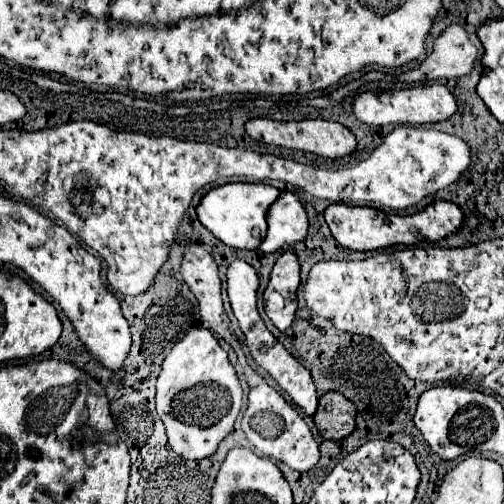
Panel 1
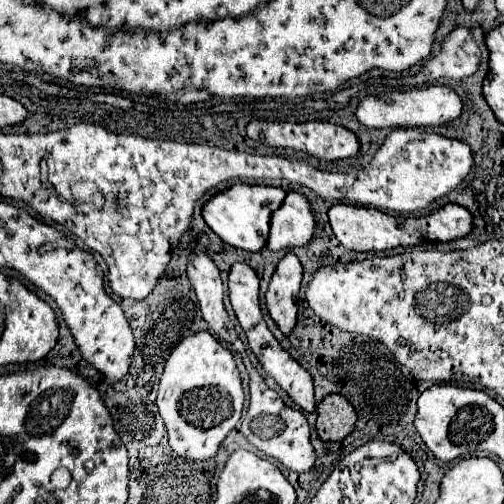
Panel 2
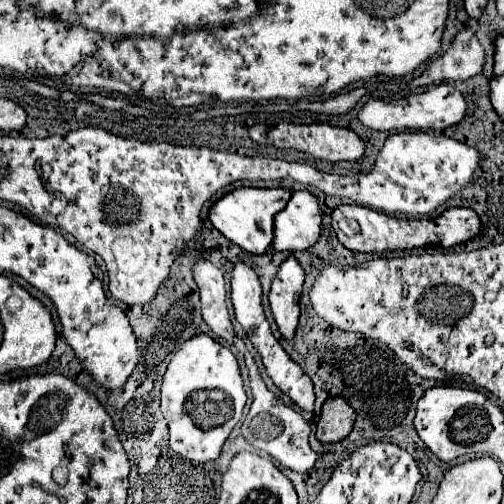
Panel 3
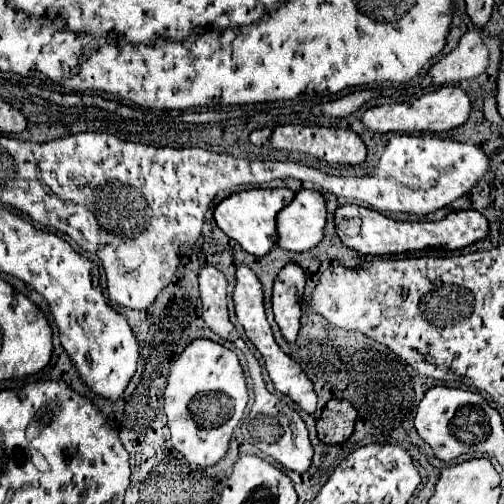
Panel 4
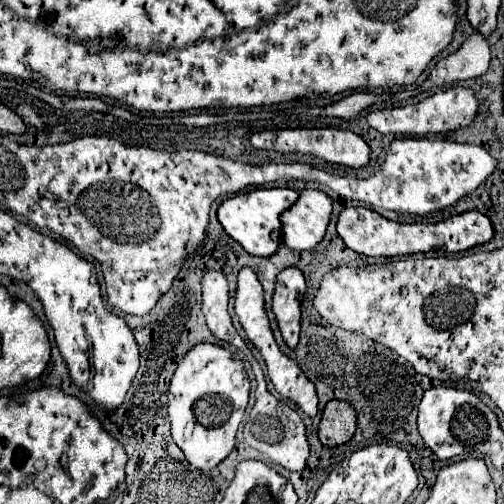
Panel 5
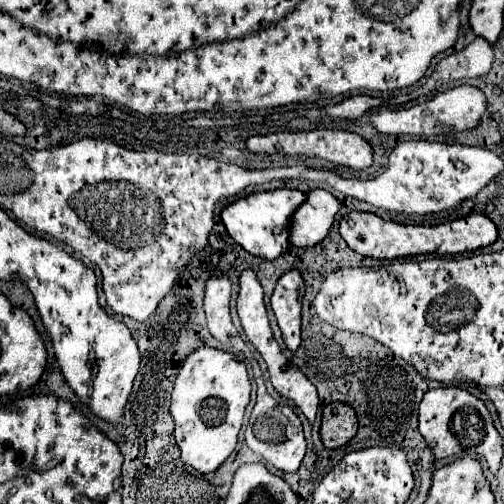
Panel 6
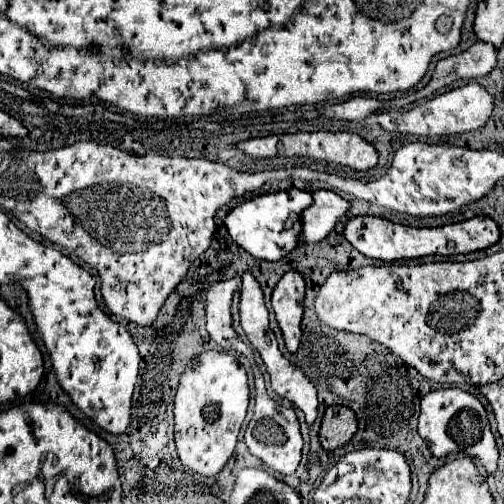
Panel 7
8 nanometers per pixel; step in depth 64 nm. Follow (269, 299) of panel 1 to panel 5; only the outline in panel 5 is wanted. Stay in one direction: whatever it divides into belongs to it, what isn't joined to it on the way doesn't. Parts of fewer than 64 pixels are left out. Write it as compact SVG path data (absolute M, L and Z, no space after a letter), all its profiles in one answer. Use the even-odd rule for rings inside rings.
M290 266L276 276L276 290L272 300L272 310L280 326L282 338L290 348L296 348L300 336L300 300L304 298L304 274Z

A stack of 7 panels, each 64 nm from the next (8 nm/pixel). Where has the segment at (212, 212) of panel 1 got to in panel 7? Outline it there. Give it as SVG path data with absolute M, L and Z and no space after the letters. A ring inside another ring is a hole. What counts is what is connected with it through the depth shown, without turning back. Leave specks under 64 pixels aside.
M296 188L274 192L274 194L262 194L252 200L244 200L236 208L232 208L224 218L224 226L228 228L232 240L254 258L280 260L292 248L298 246L298 236L302 230L300 214L304 208L308 208L308 204L312 204L312 196Z

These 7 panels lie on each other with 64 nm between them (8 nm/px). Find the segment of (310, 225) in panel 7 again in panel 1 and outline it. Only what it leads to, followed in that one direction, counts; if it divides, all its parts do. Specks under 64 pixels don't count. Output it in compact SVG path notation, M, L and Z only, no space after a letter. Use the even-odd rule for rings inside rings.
M282 192L266 212L266 238L260 242L260 252L276 252L288 244L302 242L308 232L308 218L300 200L292 192Z

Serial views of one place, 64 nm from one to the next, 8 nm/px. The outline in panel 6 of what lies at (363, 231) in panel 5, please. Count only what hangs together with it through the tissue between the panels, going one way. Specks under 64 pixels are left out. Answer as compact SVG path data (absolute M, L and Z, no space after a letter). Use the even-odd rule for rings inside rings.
M348 212L340 220L340 236L358 254L380 258L380 260L392 260L392 258L432 254L432 252L442 254L442 256L462 254L462 252L492 244L498 236L498 230L490 218L486 218L484 214L476 214L476 212L450 220L446 224L438 224L438 226L404 226L404 224L384 220L370 212Z

